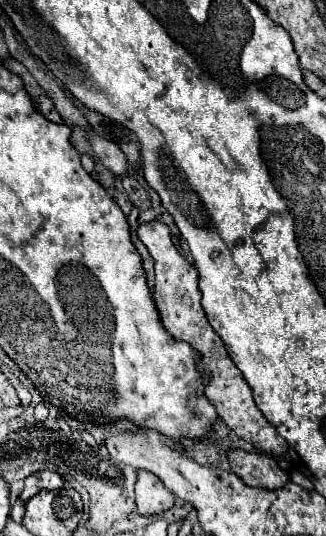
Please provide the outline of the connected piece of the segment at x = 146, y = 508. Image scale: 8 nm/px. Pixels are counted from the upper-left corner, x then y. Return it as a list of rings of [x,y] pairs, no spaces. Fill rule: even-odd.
[[[143,469],[137,471],[135,497],[137,497],[137,509],[141,515],[161,513],[169,509],[175,501],[173,493],[161,483],[161,479]]]

